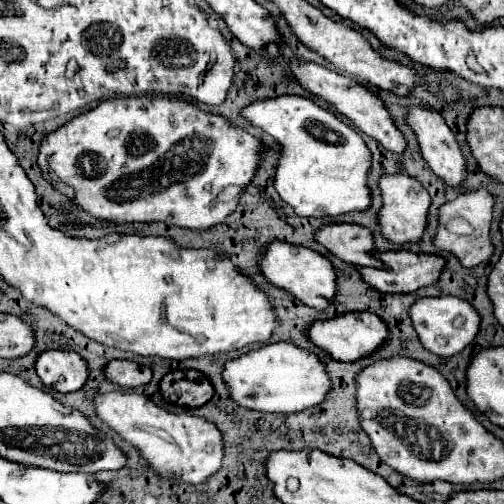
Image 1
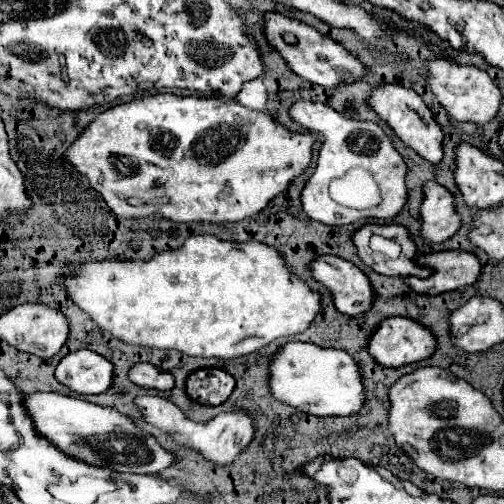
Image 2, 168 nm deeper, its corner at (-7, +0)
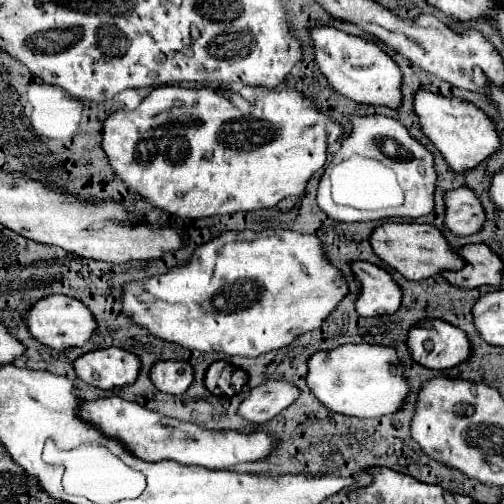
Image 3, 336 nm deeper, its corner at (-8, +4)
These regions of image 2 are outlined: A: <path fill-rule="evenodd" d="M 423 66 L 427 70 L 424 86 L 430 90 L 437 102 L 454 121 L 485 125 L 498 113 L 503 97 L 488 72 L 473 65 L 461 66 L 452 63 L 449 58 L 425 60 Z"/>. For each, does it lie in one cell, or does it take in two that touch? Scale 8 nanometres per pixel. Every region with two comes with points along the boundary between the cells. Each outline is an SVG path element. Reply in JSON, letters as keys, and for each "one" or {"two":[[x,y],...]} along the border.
{"A":"one"}

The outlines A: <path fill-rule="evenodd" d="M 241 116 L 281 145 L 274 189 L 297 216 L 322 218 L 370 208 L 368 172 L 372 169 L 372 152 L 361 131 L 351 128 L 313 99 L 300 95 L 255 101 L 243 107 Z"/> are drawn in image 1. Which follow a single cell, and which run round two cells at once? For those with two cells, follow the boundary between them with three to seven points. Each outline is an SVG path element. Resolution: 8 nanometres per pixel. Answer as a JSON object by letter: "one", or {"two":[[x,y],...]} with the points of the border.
{"A":"one"}

